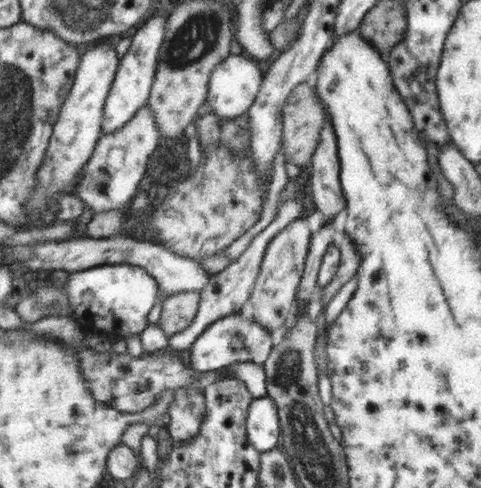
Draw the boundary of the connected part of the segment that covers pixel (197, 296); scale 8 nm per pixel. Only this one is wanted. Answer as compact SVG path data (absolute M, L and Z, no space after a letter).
M189 291L166 297L160 323L169 338L193 324L200 312L201 293Z

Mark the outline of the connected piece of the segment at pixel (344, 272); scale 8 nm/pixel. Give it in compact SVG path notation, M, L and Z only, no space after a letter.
M349 234L343 235L341 237L341 241L336 244L342 254L341 266L331 281L331 284L327 285L323 288L322 295L322 307L327 306L331 300L333 300L333 296L341 290L341 286L345 284L345 282L349 282L355 271L357 271L357 267L359 267L359 252L355 250L355 244L353 244L353 238Z

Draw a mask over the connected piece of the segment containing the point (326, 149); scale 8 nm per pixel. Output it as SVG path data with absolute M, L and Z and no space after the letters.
M327 114L327 125L324 127L320 145L311 161L312 194L315 208L323 214L322 226L332 222L343 208L348 208L348 200L345 198L341 182L342 166L337 133L329 114Z

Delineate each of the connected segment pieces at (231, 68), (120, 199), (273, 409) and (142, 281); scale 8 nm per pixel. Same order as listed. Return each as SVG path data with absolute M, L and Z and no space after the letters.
M245 54L230 55L213 71L208 91L208 110L216 116L235 119L244 116L260 94L259 88L263 87L263 74L261 74L261 63L253 56L247 58Z
M145 106L133 121L115 134L103 134L94 156L84 168L79 196L86 202L86 206L94 213L105 213L121 210L121 206L130 204L135 195L141 191L139 184L145 176L151 154L159 146L159 138L161 130L157 127L149 106Z
M255 398L248 416L248 436L251 443L263 452L273 450L283 434L279 408L273 398Z
M129 263L105 264L81 272L69 271L64 288L69 291L69 299L73 303L76 319L80 322L92 321L93 325L100 330L104 332L109 330L113 334L123 336L123 338L129 338L129 336L135 336L135 334L141 335L145 331L145 328L150 325L149 314L151 314L161 295L157 279L151 276L147 269Z

